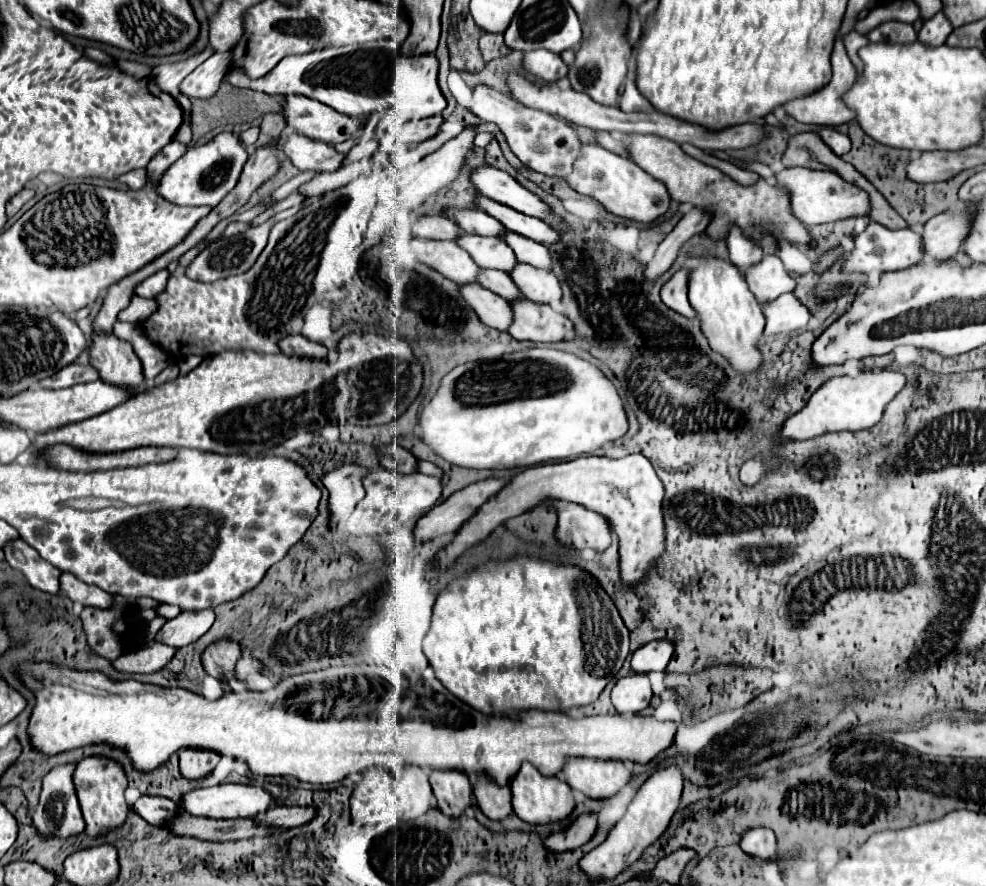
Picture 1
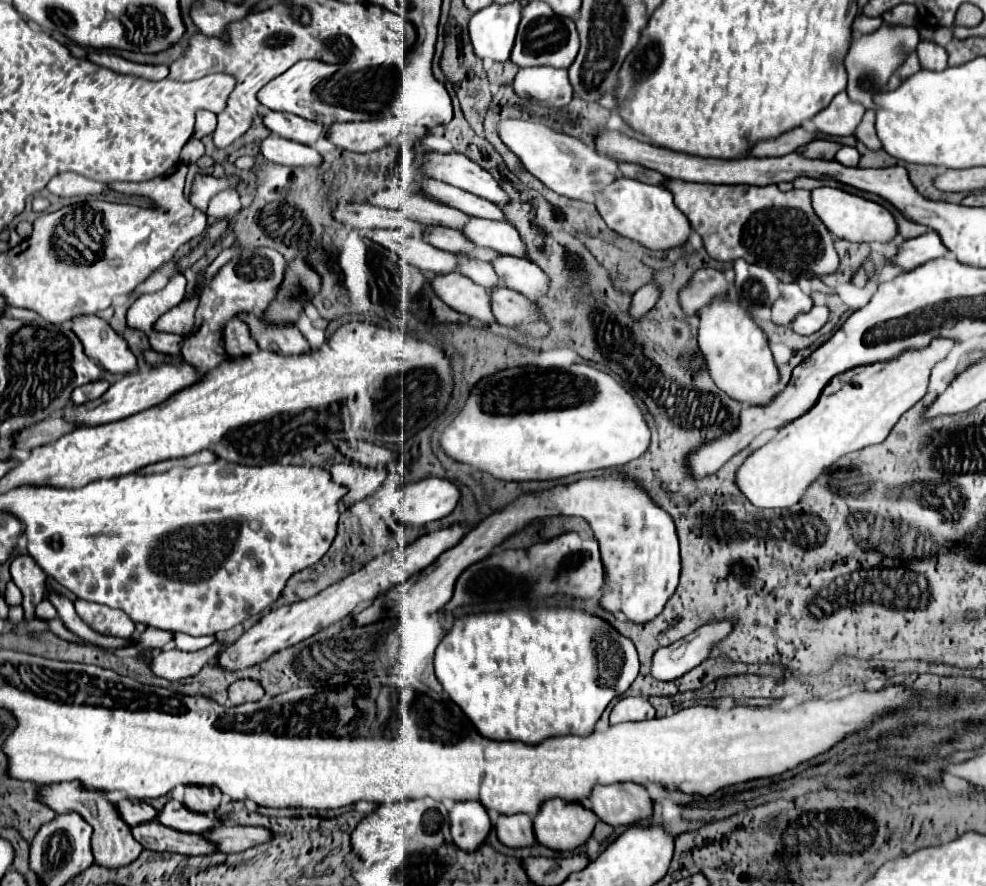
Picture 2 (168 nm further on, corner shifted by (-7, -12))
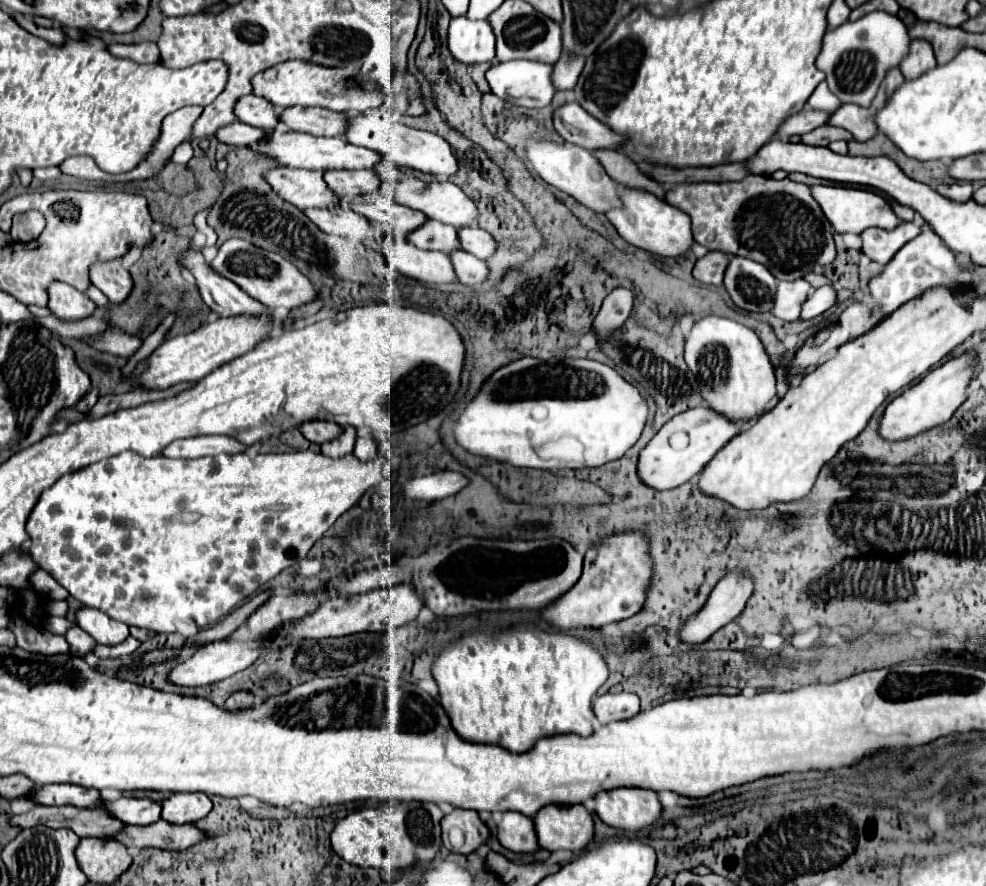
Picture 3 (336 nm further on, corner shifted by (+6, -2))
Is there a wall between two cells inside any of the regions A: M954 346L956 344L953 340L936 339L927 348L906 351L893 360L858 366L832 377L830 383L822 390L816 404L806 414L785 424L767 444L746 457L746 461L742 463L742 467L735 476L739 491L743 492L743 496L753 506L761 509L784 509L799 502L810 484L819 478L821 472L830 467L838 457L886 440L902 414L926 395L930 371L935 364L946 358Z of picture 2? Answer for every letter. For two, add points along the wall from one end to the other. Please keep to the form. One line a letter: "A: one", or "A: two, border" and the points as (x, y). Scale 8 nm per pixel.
A: one

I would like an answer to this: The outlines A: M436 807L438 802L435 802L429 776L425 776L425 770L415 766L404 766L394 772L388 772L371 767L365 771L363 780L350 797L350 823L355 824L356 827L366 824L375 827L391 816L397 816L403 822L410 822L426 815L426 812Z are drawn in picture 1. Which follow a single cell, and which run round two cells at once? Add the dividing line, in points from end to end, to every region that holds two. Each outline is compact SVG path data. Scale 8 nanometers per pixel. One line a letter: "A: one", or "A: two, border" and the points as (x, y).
A: one

